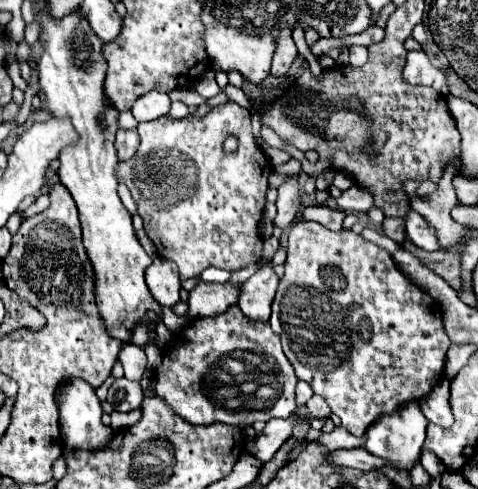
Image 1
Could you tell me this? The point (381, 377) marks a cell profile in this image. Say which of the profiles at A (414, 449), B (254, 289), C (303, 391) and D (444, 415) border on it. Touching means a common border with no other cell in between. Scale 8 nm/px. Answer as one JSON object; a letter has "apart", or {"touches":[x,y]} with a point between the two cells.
{"A":{"touches":[388,416]},"B":{"touches":[273,300]},"C":{"touches":[308,384]},"D":{"touches":[432,389]}}

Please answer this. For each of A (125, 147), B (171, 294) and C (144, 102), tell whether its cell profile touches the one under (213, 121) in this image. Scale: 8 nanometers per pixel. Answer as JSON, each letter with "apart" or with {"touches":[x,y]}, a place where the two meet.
{"A":{"touches":[137,148]},"B":{"touches":[174,262]},"C":{"touches":[154,119]}}

